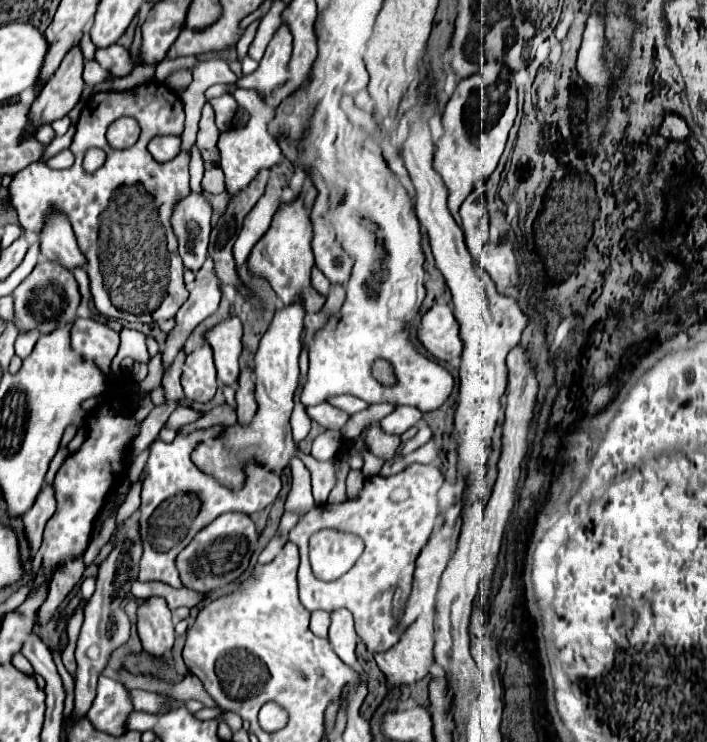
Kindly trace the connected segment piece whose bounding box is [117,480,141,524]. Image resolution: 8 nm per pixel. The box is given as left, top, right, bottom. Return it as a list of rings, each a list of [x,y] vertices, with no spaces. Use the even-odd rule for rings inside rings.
[[[135,480],[135,482],[131,484],[131,488],[129,488],[129,494],[127,494],[125,502],[123,502],[123,504],[121,504],[121,508],[119,508],[117,524],[121,524],[127,516],[131,516],[131,514],[139,508],[139,504],[141,504],[139,494],[141,494],[141,480]]]

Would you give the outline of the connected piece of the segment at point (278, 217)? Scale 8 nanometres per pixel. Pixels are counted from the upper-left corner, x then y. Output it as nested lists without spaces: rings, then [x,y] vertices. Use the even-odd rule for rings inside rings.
[[[297,196],[295,200],[283,204],[275,212],[273,222],[265,232],[265,236],[253,248],[247,264],[249,264],[249,272],[255,278],[263,278],[269,282],[269,286],[283,300],[283,304],[291,304],[293,300],[305,300],[307,310],[317,312],[325,304],[325,298],[317,294],[311,286],[311,268],[315,266],[315,256],[311,250],[313,222],[309,216],[311,210],[305,208],[303,196]]]

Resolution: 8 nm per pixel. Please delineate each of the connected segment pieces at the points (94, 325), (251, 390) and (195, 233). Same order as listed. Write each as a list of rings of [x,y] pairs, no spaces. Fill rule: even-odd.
[[[77,318],[71,328],[71,346],[79,356],[95,360],[105,374],[119,348],[119,334],[91,318]]]
[[[243,368],[241,378],[239,378],[239,390],[237,390],[237,418],[239,418],[239,424],[241,426],[251,424],[255,414],[257,414],[255,384],[251,380],[249,368]]]
[[[191,192],[185,200],[175,206],[171,224],[179,240],[179,254],[187,270],[197,272],[205,258],[211,232],[211,204],[201,196]]]

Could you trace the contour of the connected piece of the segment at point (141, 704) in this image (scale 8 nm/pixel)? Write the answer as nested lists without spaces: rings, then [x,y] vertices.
[[[127,690],[133,708],[135,710],[143,710],[149,714],[163,714],[169,710],[169,702],[165,698],[159,698],[153,692],[143,692],[143,690]]]

